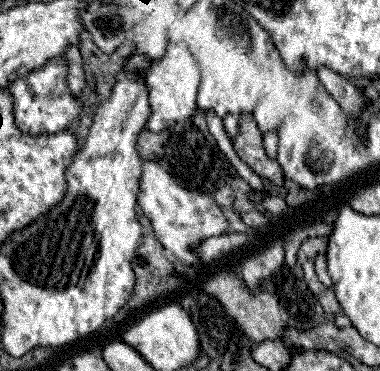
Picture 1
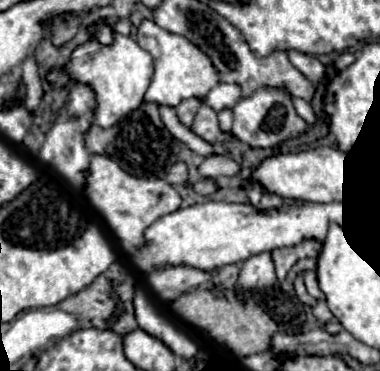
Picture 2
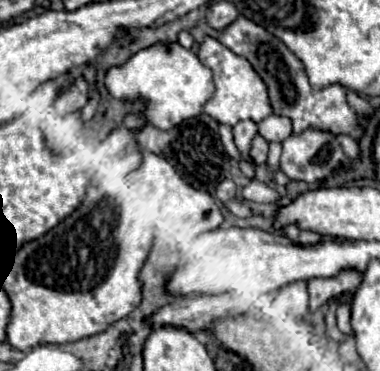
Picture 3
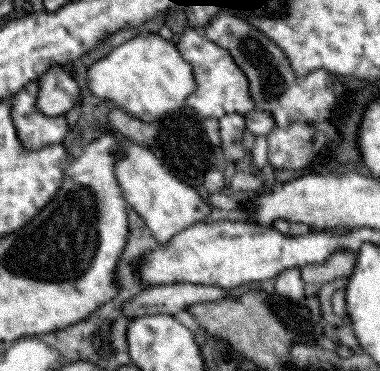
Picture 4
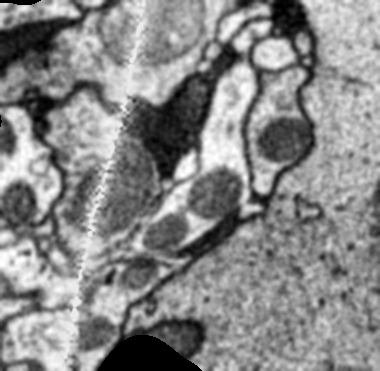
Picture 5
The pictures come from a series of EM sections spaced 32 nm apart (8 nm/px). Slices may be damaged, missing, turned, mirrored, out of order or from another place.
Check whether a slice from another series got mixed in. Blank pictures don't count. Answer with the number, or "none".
5

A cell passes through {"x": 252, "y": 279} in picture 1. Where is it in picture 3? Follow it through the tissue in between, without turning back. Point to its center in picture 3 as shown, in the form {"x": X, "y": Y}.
{"x": 293, "y": 299}

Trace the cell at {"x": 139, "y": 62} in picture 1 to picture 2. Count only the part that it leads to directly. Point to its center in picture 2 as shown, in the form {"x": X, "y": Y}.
{"x": 104, "y": 32}

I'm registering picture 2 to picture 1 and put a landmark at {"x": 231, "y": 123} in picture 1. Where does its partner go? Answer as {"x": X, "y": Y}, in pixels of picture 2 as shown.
{"x": 185, "y": 107}

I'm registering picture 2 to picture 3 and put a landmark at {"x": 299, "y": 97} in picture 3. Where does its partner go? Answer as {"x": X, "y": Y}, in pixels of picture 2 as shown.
{"x": 242, "y": 66}

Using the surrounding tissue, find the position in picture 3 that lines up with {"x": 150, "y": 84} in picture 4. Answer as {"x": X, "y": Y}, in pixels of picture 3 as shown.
{"x": 166, "y": 88}

